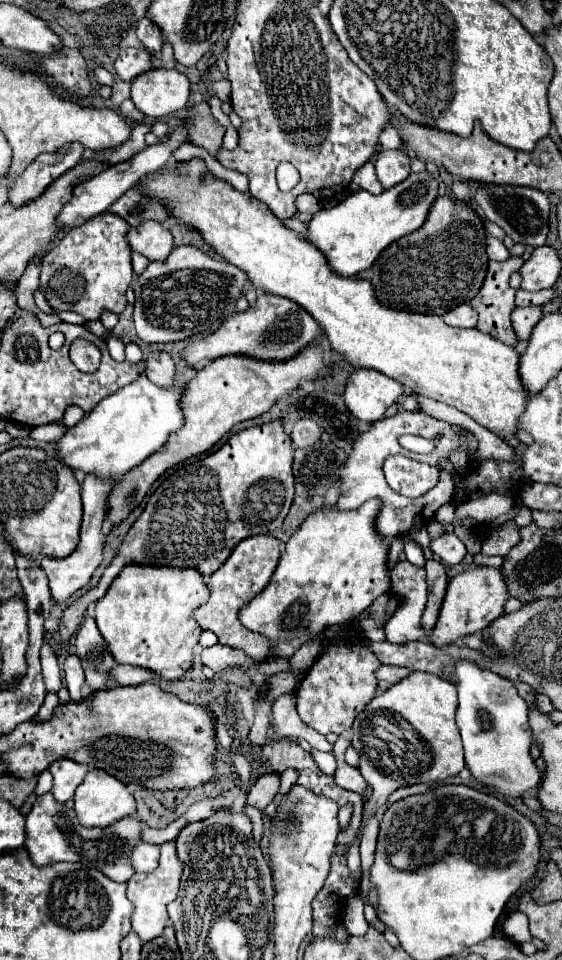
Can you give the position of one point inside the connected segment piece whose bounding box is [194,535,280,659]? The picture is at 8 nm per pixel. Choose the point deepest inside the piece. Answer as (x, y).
(247, 572)

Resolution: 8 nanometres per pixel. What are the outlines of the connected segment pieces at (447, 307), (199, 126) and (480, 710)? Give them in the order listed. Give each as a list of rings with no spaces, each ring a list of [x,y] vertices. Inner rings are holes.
[[[438,197],[428,213],[426,223],[412,235],[406,235],[404,239],[392,243],[392,247],[382,251],[380,259],[376,259],[376,263],[368,271],[362,271],[358,277],[372,281],[378,301],[386,307],[444,315],[462,303],[470,303],[470,299],[480,291],[484,283],[486,267],[488,267],[486,235],[478,213],[470,209],[466,203],[456,203],[448,197]]]
[[[206,101],[194,103],[186,111],[184,121],[188,125],[190,143],[204,147],[210,155],[216,155],[218,149],[222,147],[222,137],[224,137],[226,129],[214,121],[214,117],[210,113],[210,105]]]
[[[458,661],[456,675],[460,701],[456,723],[462,733],[464,761],[472,777],[484,787],[494,789],[498,795],[512,799],[522,797],[530,789],[536,789],[544,775],[530,755],[532,733],[528,725],[528,703],[518,695],[516,687],[508,679],[484,671],[470,661]]]

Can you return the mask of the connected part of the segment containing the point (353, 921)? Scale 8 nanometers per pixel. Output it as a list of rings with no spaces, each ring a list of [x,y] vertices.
[[[354,895],[344,903],[342,919],[344,919],[348,933],[352,933],[352,935],[364,935],[366,933],[368,923],[364,919],[364,901],[360,899],[360,895]]]

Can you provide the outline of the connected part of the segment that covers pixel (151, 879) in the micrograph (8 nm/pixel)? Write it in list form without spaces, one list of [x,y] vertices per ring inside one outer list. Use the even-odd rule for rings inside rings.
[[[168,841],[164,845],[160,845],[160,867],[150,871],[150,873],[136,873],[130,881],[128,881],[128,899],[134,903],[134,913],[132,913],[132,929],[136,931],[136,935],[140,937],[142,943],[152,941],[154,937],[158,937],[168,921],[168,913],[166,907],[170,901],[176,899],[178,895],[178,887],[180,887],[180,875],[184,869],[184,863],[180,863],[178,855],[176,855],[176,845],[174,841]]]

